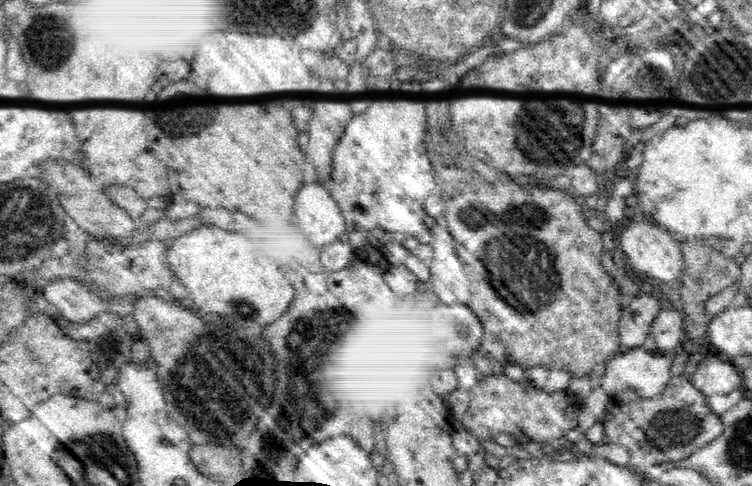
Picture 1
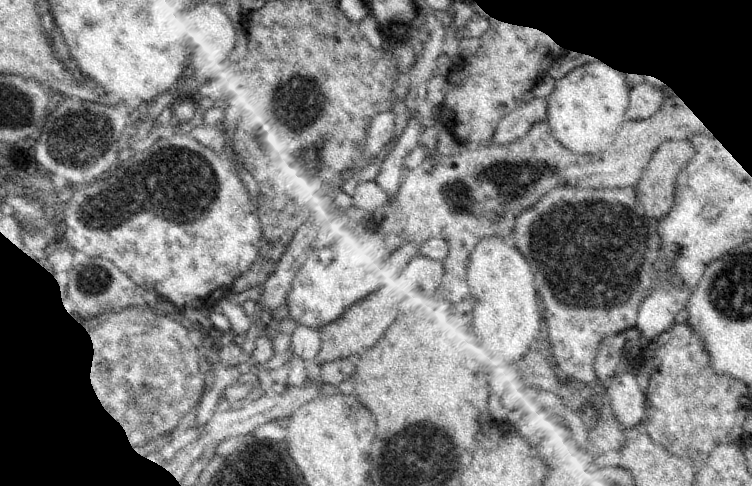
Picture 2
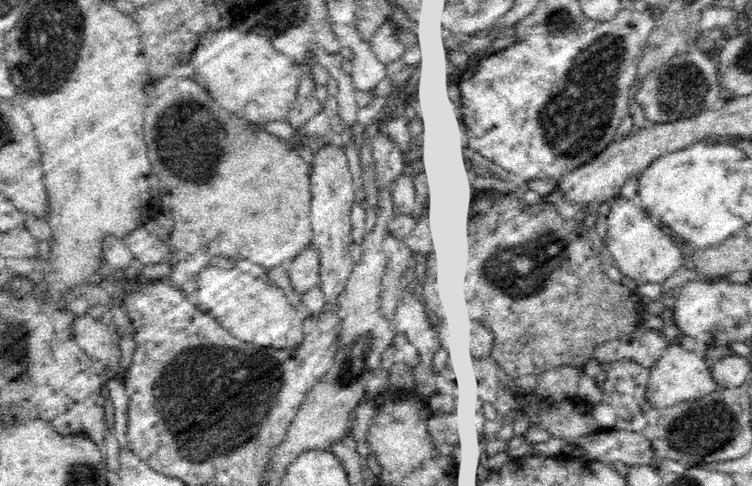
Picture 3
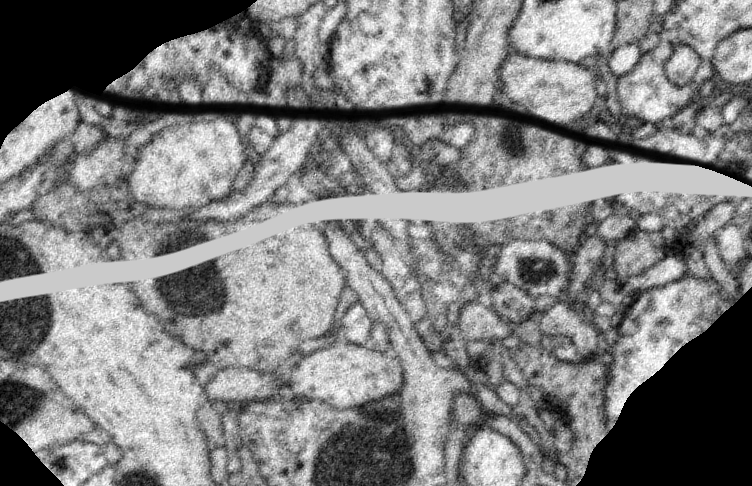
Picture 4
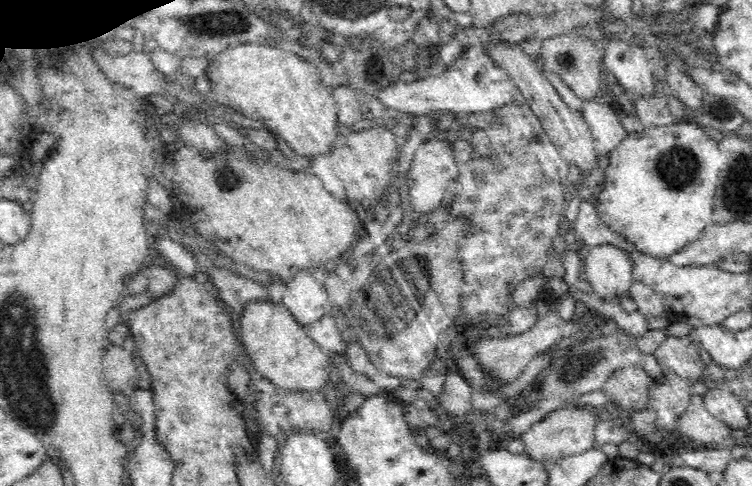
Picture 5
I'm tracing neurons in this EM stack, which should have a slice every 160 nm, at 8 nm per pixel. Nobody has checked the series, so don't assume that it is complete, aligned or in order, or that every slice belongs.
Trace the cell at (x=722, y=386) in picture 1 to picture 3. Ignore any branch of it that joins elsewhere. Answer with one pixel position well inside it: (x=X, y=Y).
(x=731, y=370)

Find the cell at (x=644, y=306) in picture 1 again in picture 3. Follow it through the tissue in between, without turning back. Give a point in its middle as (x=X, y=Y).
(x=646, y=346)

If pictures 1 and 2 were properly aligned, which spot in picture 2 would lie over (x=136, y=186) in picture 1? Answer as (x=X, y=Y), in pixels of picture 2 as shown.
(x=511, y=446)

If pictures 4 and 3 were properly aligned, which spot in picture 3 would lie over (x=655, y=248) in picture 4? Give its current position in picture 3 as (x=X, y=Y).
(x=588, y=430)

